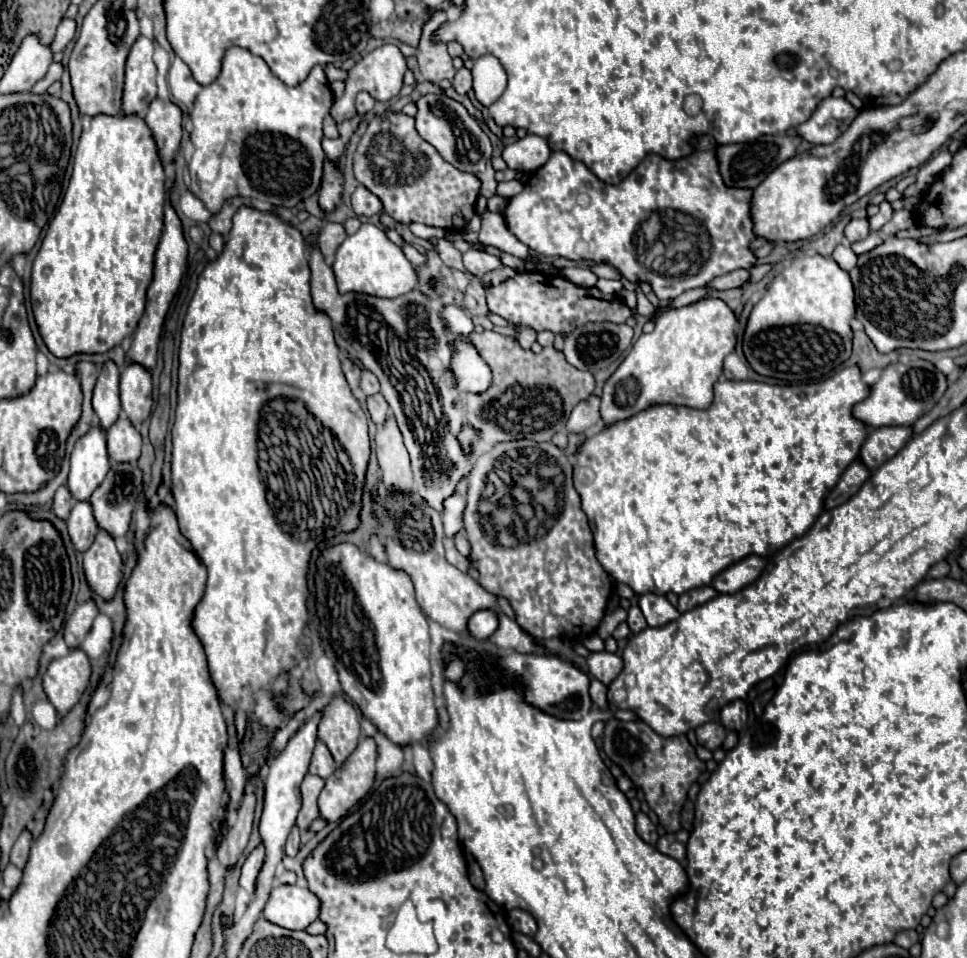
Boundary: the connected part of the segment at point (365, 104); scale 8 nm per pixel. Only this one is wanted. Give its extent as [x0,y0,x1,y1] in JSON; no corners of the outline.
[356,92,376,116]

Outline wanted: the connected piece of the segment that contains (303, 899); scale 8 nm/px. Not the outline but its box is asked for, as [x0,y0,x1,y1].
[264,884,320,930]

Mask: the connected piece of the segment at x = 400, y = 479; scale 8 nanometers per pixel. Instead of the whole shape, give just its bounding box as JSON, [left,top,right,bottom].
[376,416,412,490]

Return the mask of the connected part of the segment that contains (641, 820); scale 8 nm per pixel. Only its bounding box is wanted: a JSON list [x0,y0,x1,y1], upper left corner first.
[636,814,658,844]

